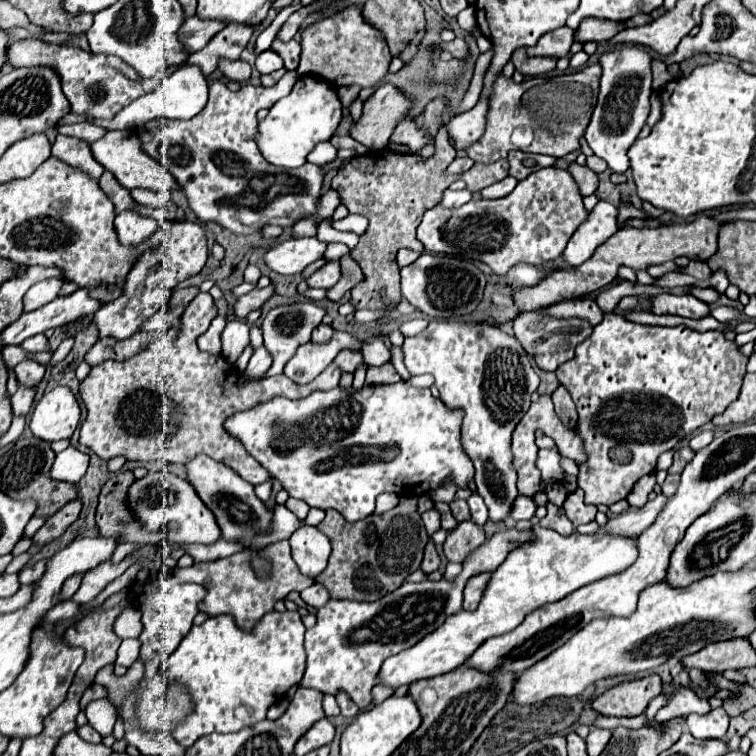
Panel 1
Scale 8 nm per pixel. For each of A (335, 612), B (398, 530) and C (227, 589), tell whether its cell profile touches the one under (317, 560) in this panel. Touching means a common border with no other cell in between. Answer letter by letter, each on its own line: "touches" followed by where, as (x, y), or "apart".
A: apart
B: touches (330, 553)
C: touches (296, 563)

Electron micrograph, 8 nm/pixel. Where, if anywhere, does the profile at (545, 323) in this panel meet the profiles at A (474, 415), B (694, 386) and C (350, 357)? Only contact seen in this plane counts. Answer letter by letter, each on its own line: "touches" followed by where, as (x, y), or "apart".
A: touches (521, 346)
B: touches (575, 349)
C: apart

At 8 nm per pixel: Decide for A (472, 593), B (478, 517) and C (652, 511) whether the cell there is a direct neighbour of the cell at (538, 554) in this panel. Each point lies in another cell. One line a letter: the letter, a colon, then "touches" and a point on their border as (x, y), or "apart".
A: touches (481, 597)
B: apart
C: touches (618, 535)

